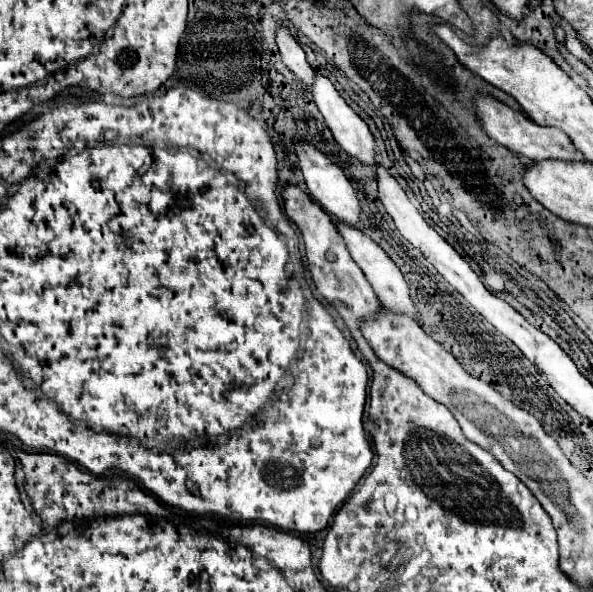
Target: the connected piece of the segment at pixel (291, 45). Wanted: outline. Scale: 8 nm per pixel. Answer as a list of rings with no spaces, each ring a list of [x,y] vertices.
[[[277,26],[275,30],[275,40],[277,40],[277,48],[279,48],[279,54],[285,62],[285,66],[289,66],[295,76],[307,86],[311,88],[313,86],[313,76],[315,76],[315,70],[309,66],[307,58],[305,58],[305,52],[303,48],[297,44],[297,40],[291,36],[289,28],[287,26]]]

